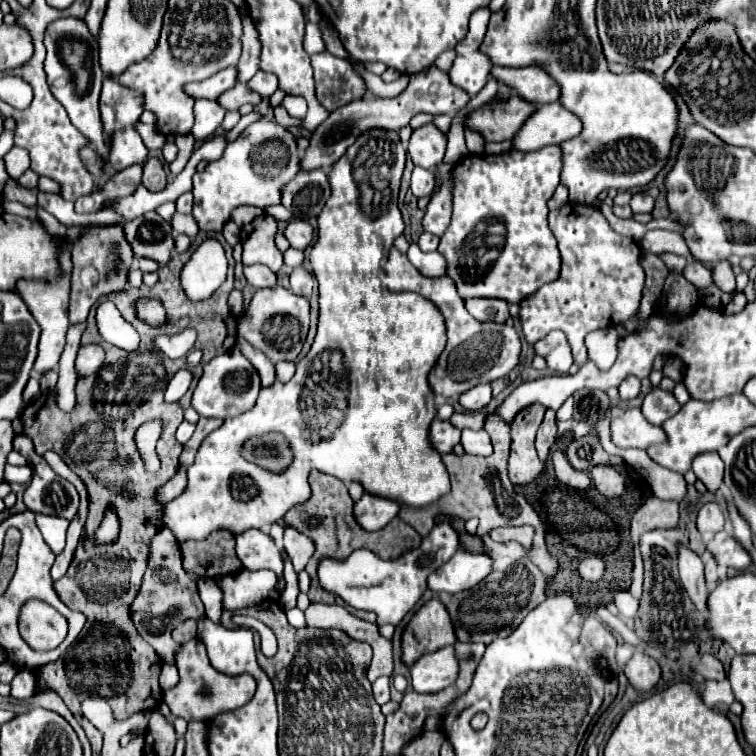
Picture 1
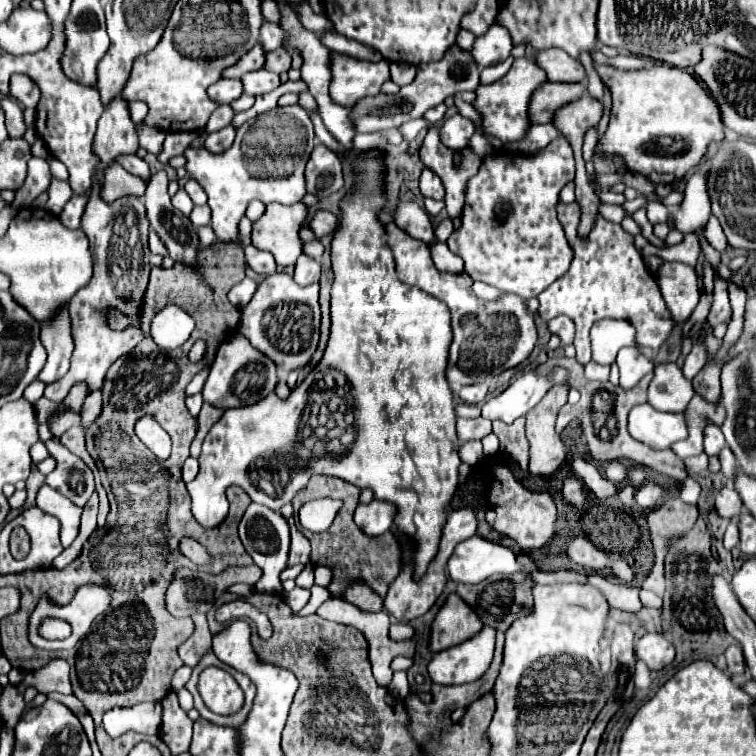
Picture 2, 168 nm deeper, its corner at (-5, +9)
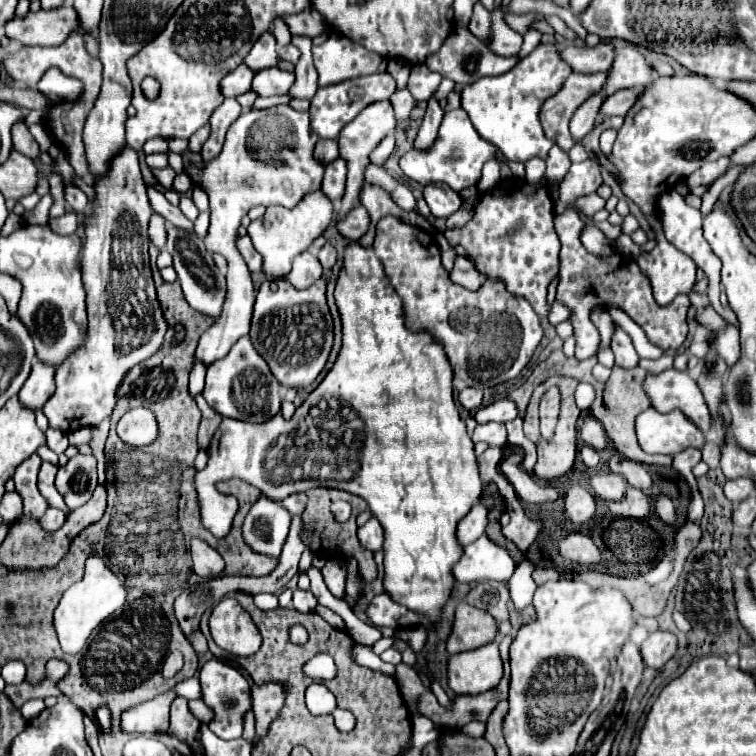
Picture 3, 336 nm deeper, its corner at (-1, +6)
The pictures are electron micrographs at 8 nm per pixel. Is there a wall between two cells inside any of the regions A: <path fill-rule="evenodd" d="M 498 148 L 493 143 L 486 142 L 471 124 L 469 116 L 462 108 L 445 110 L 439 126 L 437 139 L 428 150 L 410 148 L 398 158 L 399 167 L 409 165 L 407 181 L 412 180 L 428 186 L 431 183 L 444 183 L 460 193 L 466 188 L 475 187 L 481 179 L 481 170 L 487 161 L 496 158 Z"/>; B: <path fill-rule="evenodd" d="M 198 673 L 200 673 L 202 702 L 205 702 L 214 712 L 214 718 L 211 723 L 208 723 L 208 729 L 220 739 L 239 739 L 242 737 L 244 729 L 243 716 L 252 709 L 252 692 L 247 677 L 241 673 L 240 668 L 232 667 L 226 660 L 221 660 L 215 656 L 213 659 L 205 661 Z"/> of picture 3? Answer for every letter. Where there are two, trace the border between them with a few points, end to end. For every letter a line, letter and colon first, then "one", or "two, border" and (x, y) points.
A: one
B: one

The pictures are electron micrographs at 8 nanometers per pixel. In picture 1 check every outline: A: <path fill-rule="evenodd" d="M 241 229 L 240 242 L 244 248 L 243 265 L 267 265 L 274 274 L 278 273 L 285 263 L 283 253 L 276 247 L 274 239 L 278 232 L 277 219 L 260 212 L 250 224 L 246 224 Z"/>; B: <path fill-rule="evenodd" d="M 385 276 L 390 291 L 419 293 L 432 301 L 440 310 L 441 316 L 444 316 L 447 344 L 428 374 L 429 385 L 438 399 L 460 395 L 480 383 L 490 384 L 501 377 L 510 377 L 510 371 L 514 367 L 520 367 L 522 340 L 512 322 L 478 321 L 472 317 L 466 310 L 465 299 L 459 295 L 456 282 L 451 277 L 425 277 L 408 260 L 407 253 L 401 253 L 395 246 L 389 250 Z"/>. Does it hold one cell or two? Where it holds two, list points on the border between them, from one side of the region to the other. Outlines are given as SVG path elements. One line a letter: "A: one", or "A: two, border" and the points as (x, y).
A: one
B: one

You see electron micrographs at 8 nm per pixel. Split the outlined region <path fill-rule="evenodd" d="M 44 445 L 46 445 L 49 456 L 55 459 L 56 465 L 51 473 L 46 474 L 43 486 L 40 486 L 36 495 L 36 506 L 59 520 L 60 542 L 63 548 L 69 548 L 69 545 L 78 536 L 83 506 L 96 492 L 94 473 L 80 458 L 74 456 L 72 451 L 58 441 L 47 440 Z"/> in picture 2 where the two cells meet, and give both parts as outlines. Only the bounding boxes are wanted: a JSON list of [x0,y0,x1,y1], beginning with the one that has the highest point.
[[44,440,96,509],[36,483,82,548]]

